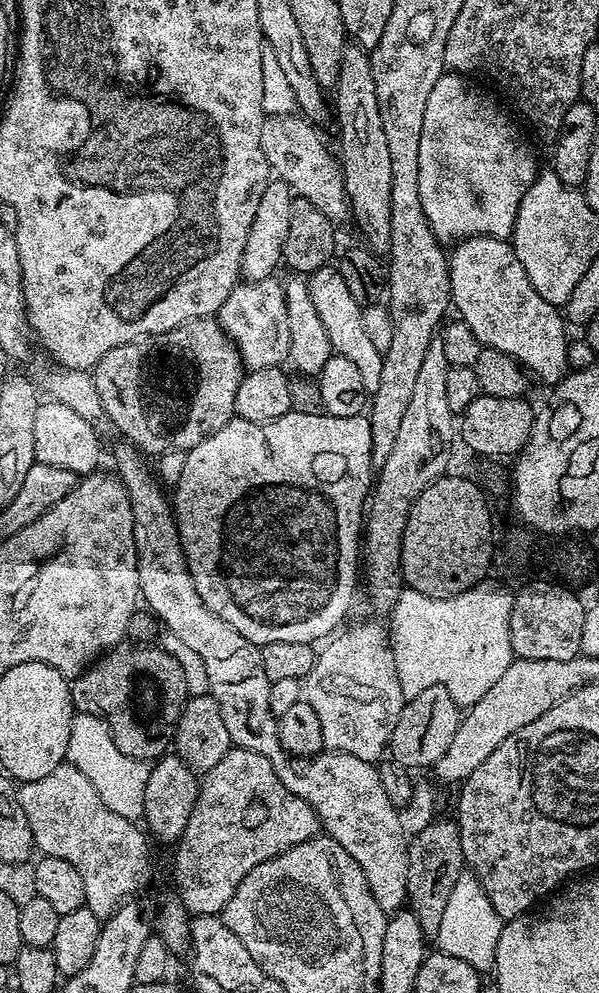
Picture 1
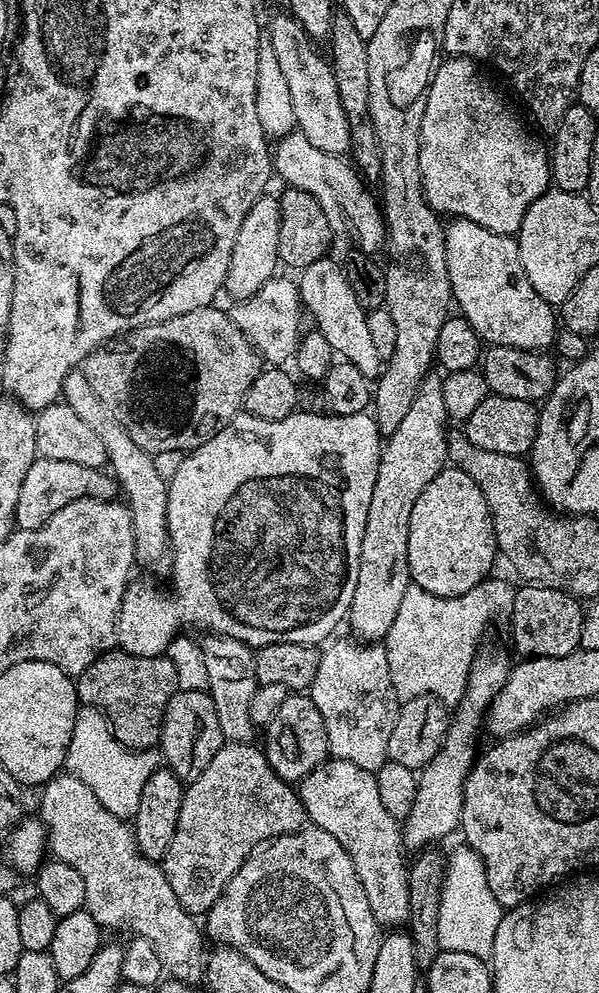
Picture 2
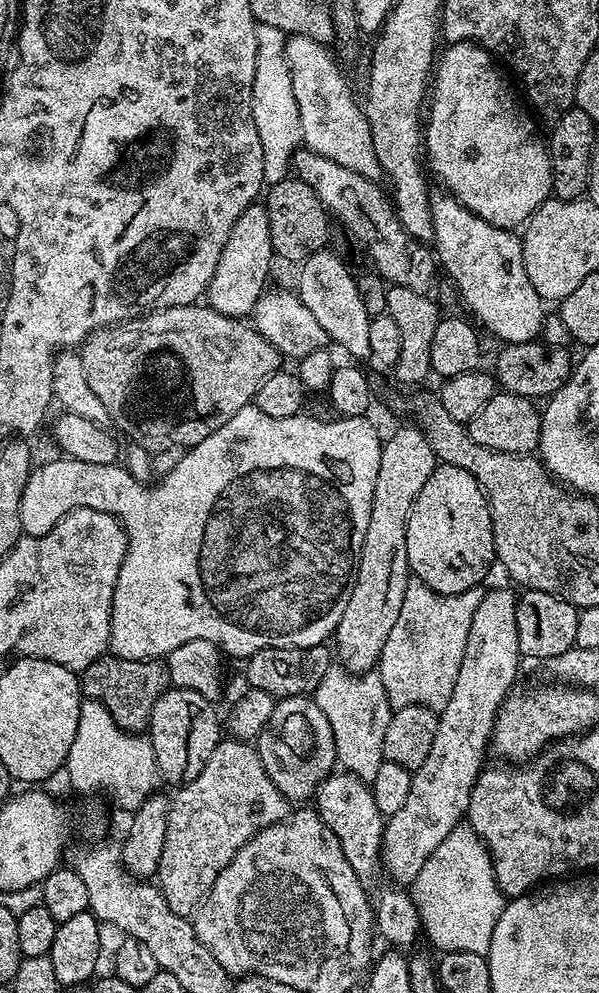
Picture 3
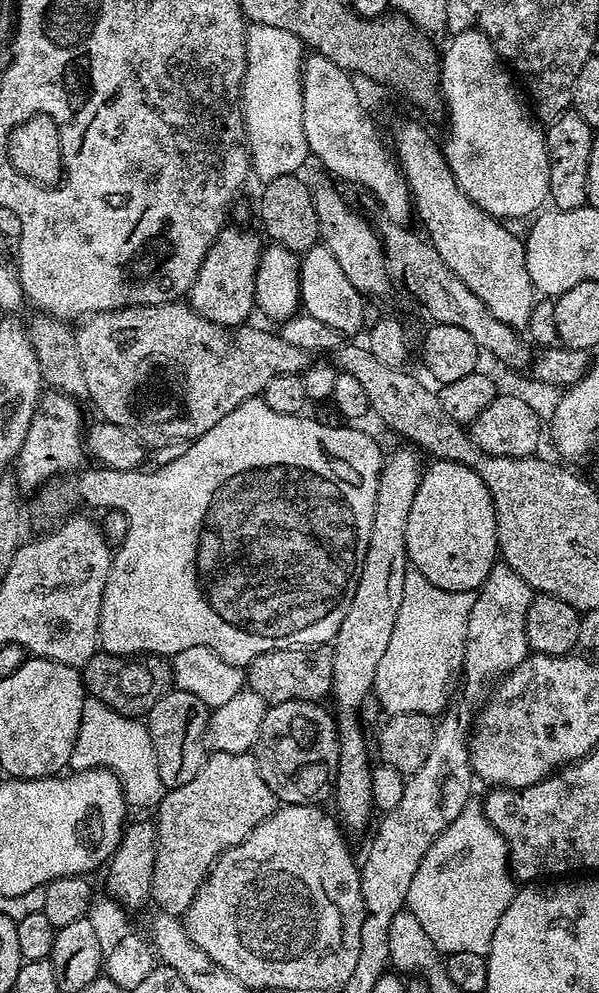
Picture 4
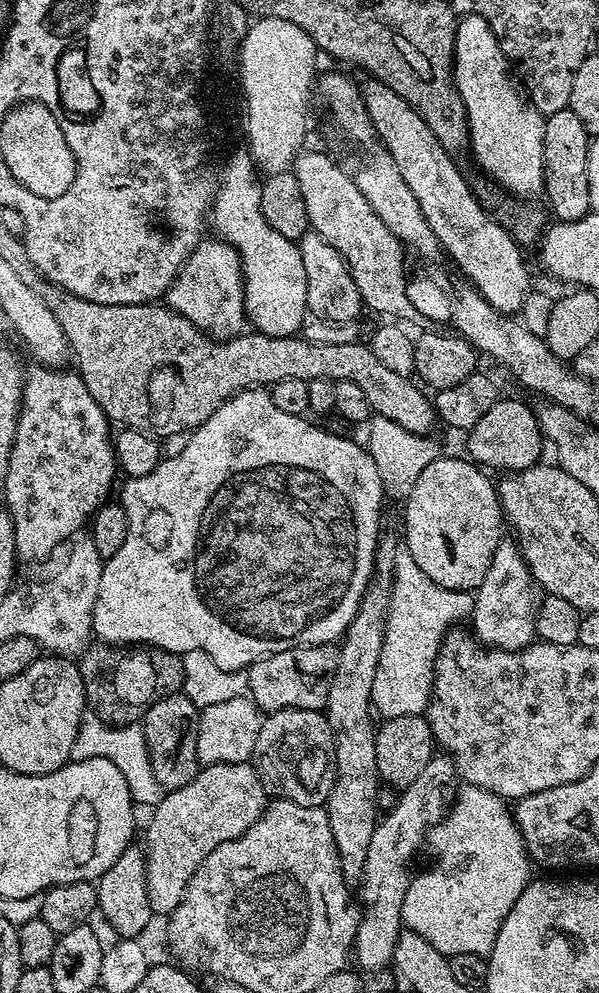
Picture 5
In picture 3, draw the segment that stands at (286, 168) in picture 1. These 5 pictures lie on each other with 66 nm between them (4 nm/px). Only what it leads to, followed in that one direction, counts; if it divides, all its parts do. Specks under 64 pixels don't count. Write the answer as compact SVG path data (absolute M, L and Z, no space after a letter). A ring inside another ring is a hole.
M307 150L297 151L292 158L292 168L295 175L316 191L318 198L328 209L329 217L336 220L364 247L366 255L372 259L374 272L383 281L397 288L409 288L415 292L427 293L428 287L432 284L432 279L438 273L438 261L436 253L427 243L416 240L406 230L396 217L396 210L392 207L389 193L385 191L377 181L367 180L362 174L354 170L346 170L346 166L338 166L338 162L330 162L330 158L322 158L318 154Z

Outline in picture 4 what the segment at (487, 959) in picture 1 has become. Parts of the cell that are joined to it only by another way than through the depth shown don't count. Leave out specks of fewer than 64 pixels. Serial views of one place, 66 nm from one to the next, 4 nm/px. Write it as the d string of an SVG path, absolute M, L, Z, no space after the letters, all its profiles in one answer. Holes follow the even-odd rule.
M470 802L442 830L439 838L426 850L422 862L418 866L418 874L410 881L410 890L406 901L407 911L418 918L422 930L430 937L430 942L441 954L473 953L487 957L490 946L494 942L494 930L498 930L498 918L506 914L506 906L515 898L518 891L508 863L508 843L494 830L492 823L486 818L481 805Z

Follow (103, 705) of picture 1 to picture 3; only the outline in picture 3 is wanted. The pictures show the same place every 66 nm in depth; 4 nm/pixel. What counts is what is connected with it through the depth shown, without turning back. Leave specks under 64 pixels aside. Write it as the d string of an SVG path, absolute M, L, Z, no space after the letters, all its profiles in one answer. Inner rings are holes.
M111 654L101 656L80 676L83 695L89 700L102 702L118 726L137 734L145 731L148 716L154 710L154 702L158 702L169 684L163 663L155 660L123 660Z

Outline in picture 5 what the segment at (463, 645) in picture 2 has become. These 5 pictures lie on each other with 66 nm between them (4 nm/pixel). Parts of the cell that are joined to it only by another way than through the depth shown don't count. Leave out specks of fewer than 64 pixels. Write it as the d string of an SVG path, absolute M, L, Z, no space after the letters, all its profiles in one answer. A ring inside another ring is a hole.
M403 542L397 543L390 606L384 619L381 654L372 687L372 706L377 717L389 720L427 713L432 698L434 666L444 636L453 626L467 621L471 614L471 595L452 592L438 586L434 578L426 578L422 566L414 562L414 554L410 554Z

